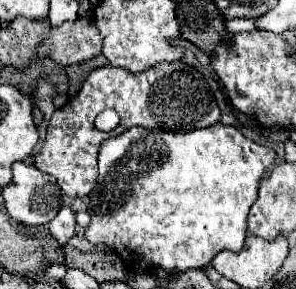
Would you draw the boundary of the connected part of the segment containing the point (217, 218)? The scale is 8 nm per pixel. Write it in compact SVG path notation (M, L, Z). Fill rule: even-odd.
M220 122L198 128L186 134L172 134L164 130L128 128L116 138L102 142L98 152L98 186L90 194L88 212L92 222L86 230L86 238L92 244L106 244L118 252L126 264L134 270L162 266L166 270L192 270L208 266L210 260L222 252L238 252L244 246L248 232L248 210L258 198L260 180L274 164L276 152L270 146L262 146L234 126ZM108 176L132 176L128 188L118 188L116 182L108 184Z

